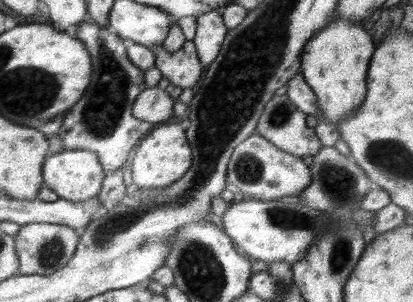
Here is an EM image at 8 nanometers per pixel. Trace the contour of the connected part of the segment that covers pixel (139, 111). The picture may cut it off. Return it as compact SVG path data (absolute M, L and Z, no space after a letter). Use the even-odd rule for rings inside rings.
M158 86L145 87L132 108L132 115L149 124L160 125L173 116L176 100Z

